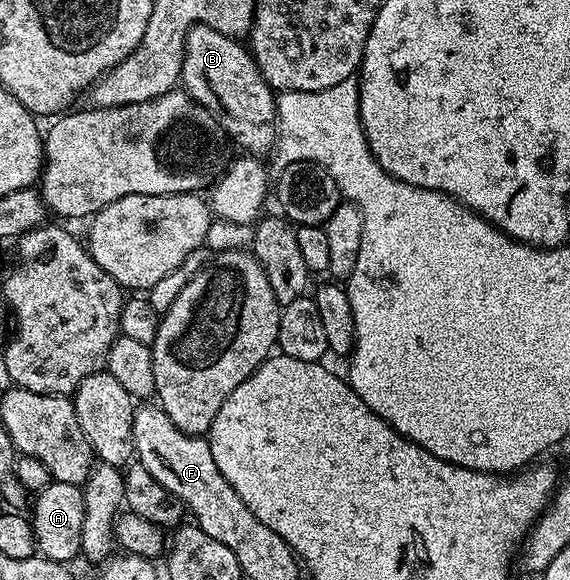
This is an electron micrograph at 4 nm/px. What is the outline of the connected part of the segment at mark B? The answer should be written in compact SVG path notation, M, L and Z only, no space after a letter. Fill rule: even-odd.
M195 24L184 35L184 57L179 83L183 91L190 94L190 98L211 110L229 137L236 136L245 153L260 158L263 152L273 151L276 143L278 96L262 78L251 51L239 39L222 34L205 24Z

